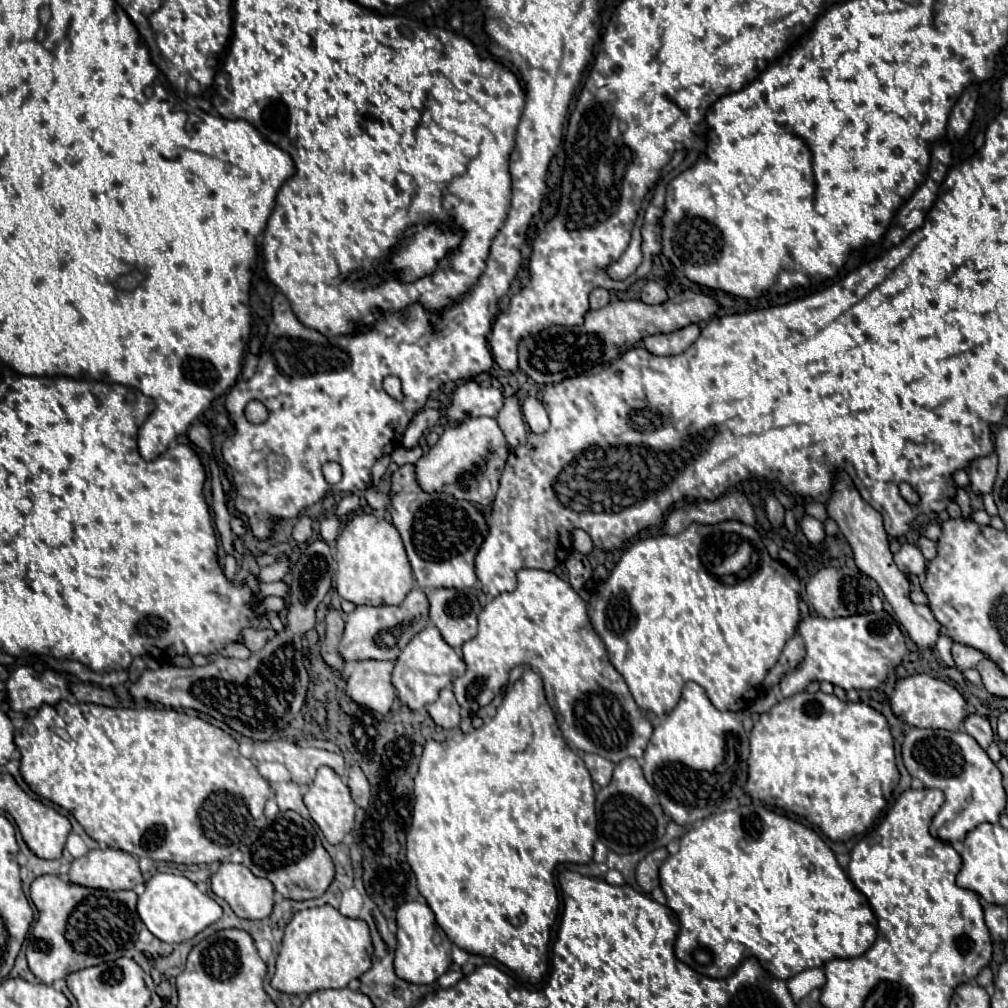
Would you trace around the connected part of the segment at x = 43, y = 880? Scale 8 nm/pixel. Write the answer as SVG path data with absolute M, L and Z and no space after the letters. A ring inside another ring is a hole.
M44 874L32 882L30 896L40 916L30 930L26 958L32 974L44 984L52 984L54 980L66 978L76 970L112 962L124 956L144 928L136 912L138 896L134 890L112 892L86 888L64 882L60 876Z

